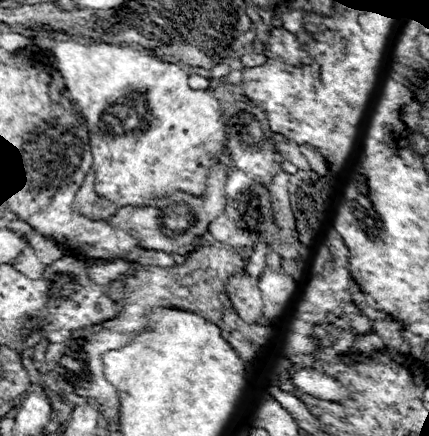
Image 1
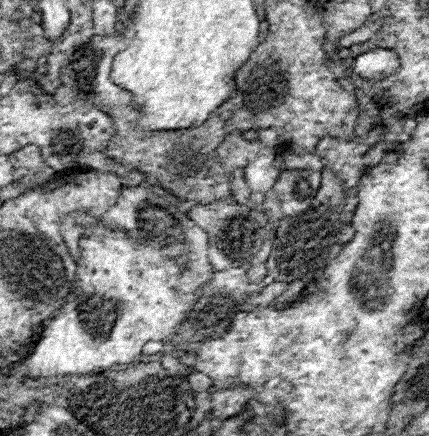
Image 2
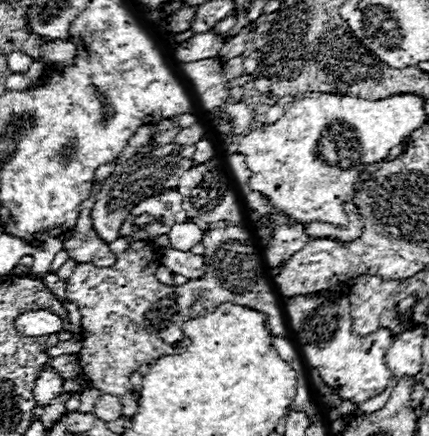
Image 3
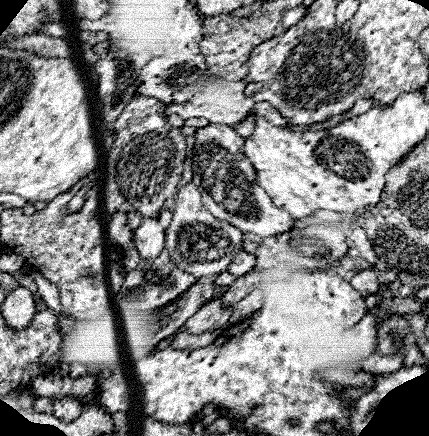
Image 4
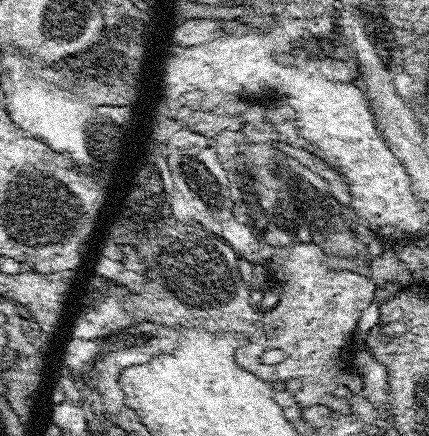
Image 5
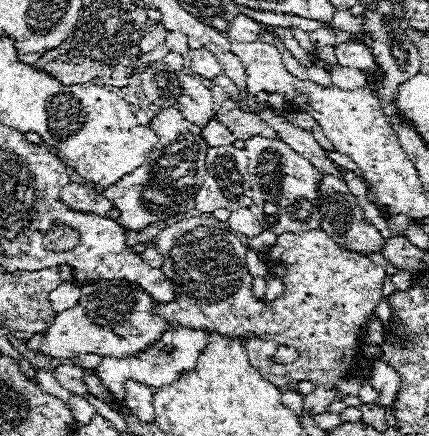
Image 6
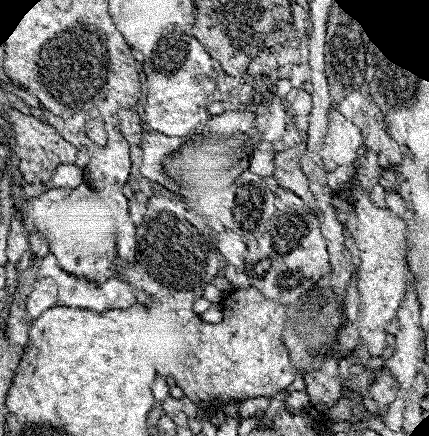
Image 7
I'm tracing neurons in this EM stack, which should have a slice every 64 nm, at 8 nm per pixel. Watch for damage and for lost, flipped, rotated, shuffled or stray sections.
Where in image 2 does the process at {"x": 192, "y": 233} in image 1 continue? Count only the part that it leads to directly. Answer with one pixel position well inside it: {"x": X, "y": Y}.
{"x": 144, "y": 215}

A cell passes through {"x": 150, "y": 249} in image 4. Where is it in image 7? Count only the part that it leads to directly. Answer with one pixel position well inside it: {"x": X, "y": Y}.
{"x": 232, "y": 247}

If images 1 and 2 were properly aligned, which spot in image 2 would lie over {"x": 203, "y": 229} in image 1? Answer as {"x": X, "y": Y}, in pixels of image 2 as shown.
{"x": 182, "y": 211}

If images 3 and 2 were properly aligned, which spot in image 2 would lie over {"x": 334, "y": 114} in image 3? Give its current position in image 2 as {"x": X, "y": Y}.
{"x": 103, "y": 352}

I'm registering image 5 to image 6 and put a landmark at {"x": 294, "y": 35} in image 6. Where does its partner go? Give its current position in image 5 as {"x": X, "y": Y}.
{"x": 277, "y": 22}

